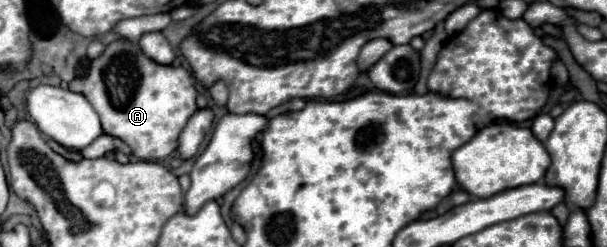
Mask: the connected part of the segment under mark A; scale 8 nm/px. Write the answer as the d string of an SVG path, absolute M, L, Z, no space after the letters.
M116 39L110 45L106 45L104 53L96 59L90 61L88 73L84 77L76 77L68 83L70 91L84 95L90 105L96 109L100 115L100 123L104 127L106 135L122 139L132 153L138 159L144 161L156 161L156 159L166 159L178 149L178 137L186 125L186 121L192 117L192 113L198 109L196 107L196 87L192 81L192 75L188 69L172 67L172 65L158 65L156 61L148 59L144 51L140 51L138 43L132 43L128 39Z

